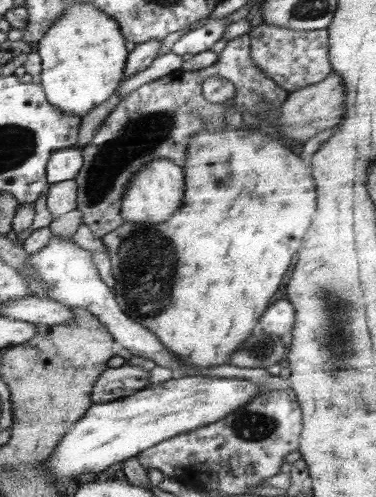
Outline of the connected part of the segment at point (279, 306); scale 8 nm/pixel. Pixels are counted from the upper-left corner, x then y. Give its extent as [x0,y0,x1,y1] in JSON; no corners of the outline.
[260,300,295,337]

